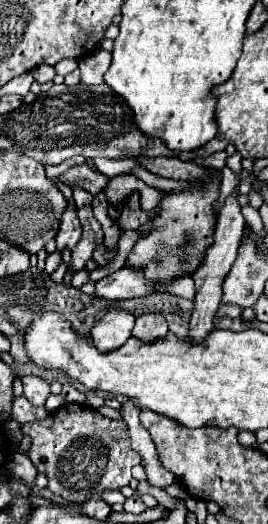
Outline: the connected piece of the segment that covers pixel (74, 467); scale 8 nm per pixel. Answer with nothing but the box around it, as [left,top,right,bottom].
[21,404,141,504]

